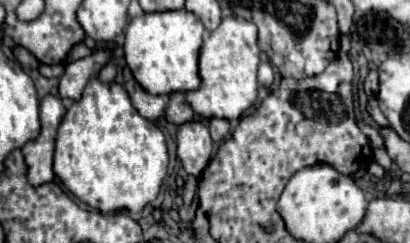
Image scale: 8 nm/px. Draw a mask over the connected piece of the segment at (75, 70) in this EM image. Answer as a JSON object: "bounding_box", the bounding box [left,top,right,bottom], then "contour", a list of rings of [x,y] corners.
{"bounding_box":[58,50,112,100],"contour":[[[102,50],[102,52],[94,52],[88,58],[82,58],[82,60],[68,64],[64,76],[60,78],[60,88],[58,88],[60,98],[78,100],[82,96],[82,90],[88,84],[88,80],[108,62],[110,56],[112,56],[110,52]]]}

